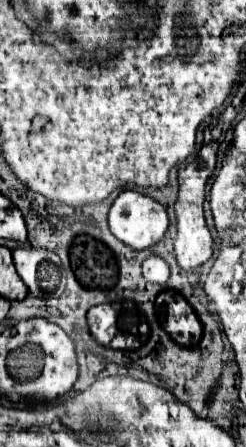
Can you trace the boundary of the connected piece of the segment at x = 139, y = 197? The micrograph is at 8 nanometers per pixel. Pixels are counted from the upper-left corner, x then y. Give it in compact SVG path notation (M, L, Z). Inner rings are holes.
M126 189L114 199L110 213L108 213L108 223L110 223L110 231L114 233L116 239L120 239L126 245L130 245L132 249L140 251L140 249L148 249L148 247L156 245L162 239L162 235L168 229L168 213L166 213L164 205L158 203L156 199L146 197L134 189Z

